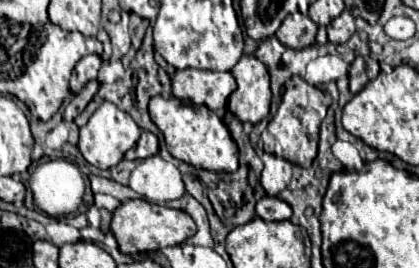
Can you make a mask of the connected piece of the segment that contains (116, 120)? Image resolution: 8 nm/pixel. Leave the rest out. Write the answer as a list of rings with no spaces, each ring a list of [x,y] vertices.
[[[101,102],[99,108],[95,110],[95,114],[89,118],[89,122],[81,128],[79,150],[89,164],[93,164],[101,170],[107,170],[123,160],[125,152],[137,144],[139,134],[141,134],[141,128],[135,124],[135,120],[127,112],[119,110],[111,102]]]

